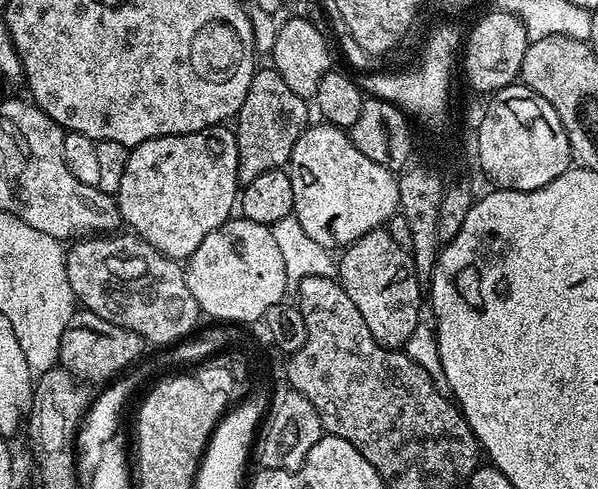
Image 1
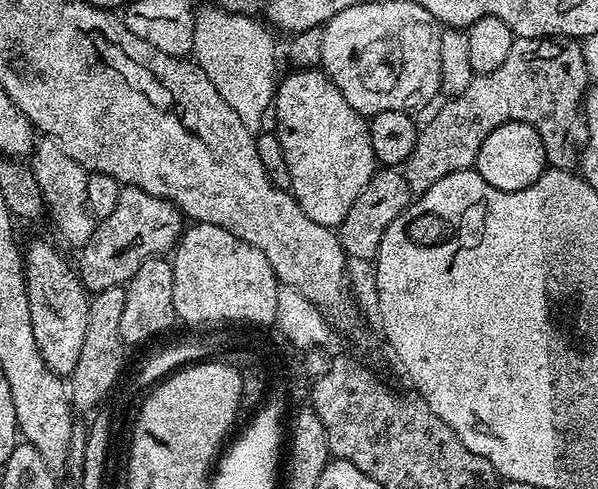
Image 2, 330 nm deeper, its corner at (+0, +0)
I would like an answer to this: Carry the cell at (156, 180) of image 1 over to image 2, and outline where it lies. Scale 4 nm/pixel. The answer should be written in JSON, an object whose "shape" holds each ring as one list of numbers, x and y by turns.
{"shape":[[121,187,118,207,93,227,92,237,79,249,80,281,92,294,127,285,142,262,171,253,185,228,185,217,169,200,163,200,141,188]]}

